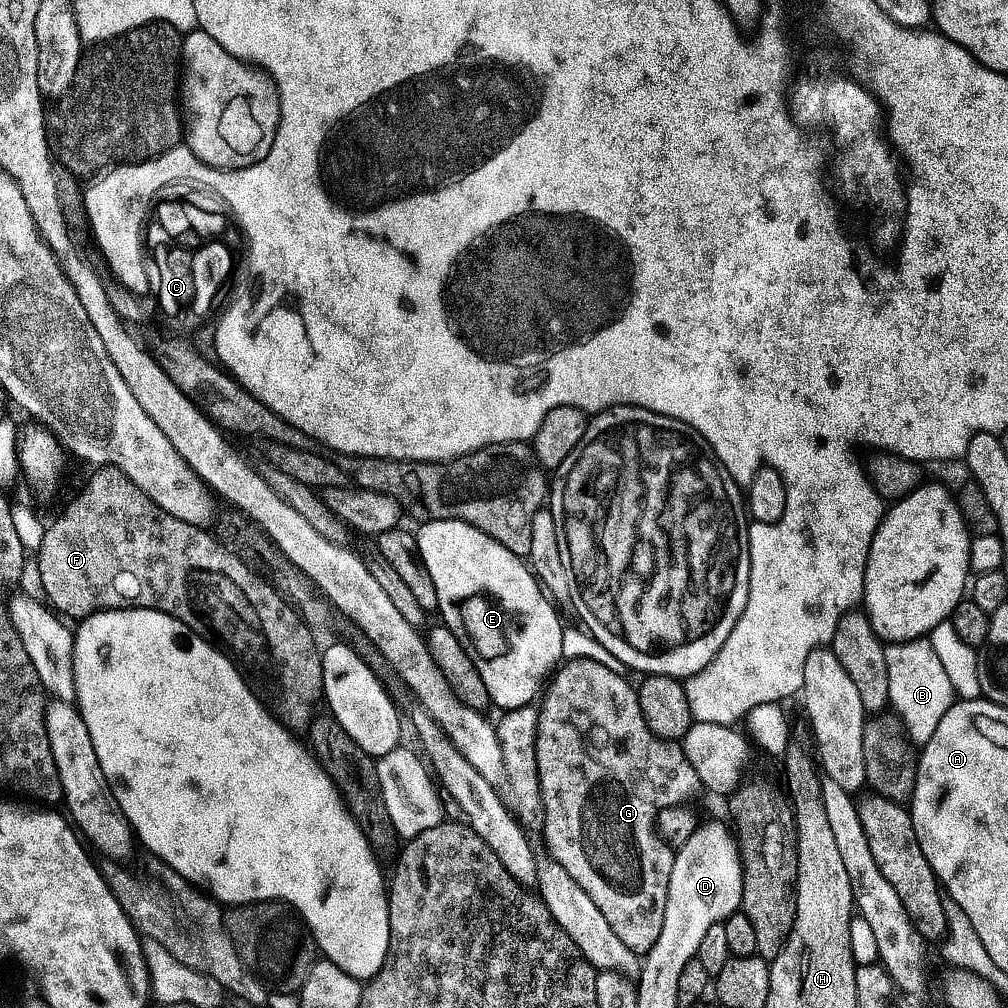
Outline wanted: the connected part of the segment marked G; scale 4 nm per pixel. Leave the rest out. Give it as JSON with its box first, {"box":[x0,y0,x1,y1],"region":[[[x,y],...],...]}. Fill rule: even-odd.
{"box":[536,660,702,954],"region":[[[570,660],[561,663],[557,667],[546,691],[542,696],[542,703],[539,705],[540,723],[536,728],[536,756],[537,756],[537,778],[541,790],[541,798],[545,806],[545,818],[542,825],[544,840],[548,843],[548,848],[552,851],[551,859],[564,867],[564,872],[574,878],[578,886],[589,896],[596,896],[594,902],[598,910],[608,912],[606,921],[610,922],[615,934],[621,940],[628,940],[628,945],[632,944],[630,951],[633,954],[647,954],[658,942],[662,934],[662,926],[666,922],[666,906],[668,905],[668,887],[670,878],[674,874],[677,853],[672,852],[672,848],[664,840],[677,840],[683,842],[689,840],[692,835],[688,833],[688,828],[692,828],[692,796],[696,796],[696,783],[702,780],[701,773],[688,763],[687,755],[679,743],[661,740],[652,732],[651,726],[643,716],[640,705],[640,692],[626,684],[619,676],[617,669],[608,669],[592,660]],[[652,852],[660,852],[656,860],[664,860],[664,864],[652,864],[652,868],[640,868],[640,856],[652,856]]]}

